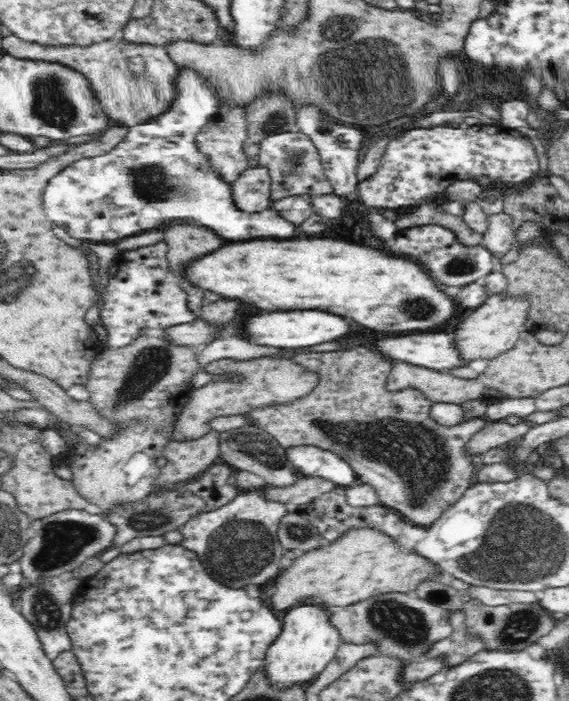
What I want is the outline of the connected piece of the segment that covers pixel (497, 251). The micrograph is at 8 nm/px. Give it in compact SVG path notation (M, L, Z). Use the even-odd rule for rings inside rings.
M491 214L488 217L488 232L483 235L482 246L493 256L506 255L517 242L513 220L509 214Z

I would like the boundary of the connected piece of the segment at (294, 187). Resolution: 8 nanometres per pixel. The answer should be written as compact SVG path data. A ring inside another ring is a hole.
M281 132L265 136L259 144L258 166L268 169L273 201L292 195L314 196L333 192L325 175L319 150L311 138L299 132Z

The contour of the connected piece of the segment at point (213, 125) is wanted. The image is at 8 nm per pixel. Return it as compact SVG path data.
M220 104L212 118L200 129L196 143L199 151L206 155L206 159L212 165L212 170L220 173L220 179L224 179L231 186L241 173L248 169L249 156L244 153L243 143L246 139L246 108Z

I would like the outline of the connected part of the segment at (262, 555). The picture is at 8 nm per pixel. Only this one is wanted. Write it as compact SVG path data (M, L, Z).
M246 490L228 504L194 516L178 527L182 534L179 544L198 554L204 569L220 584L228 584L230 588L264 584L280 572L278 566L286 550L278 540L278 524L291 510L284 503L264 499L262 490Z

